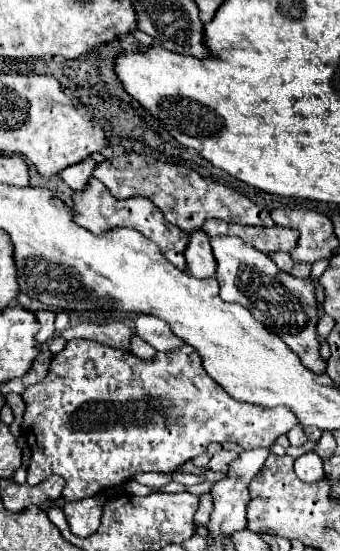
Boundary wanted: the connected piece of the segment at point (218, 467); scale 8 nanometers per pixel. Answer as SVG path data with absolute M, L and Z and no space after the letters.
M220 449L220 451L218 451L218 453L214 453L214 457L210 459L208 469L226 473L226 471L228 471L228 465L230 465L236 457L238 457L238 453L236 453L236 451L226 451L226 449Z

